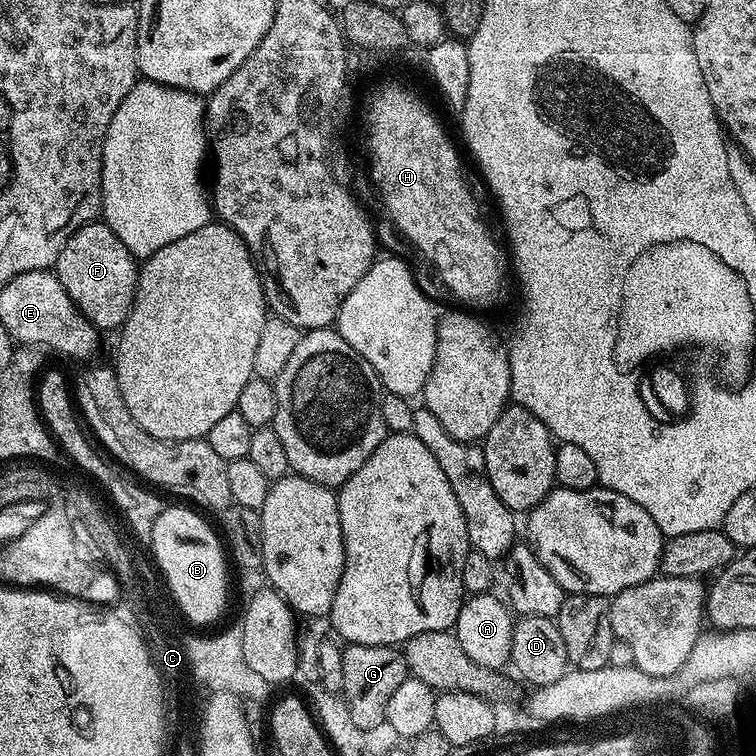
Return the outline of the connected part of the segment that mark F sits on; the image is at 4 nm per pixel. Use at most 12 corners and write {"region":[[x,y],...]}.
{"region":[[103,222],[68,237],[56,277],[97,330],[132,309],[138,261]]}

